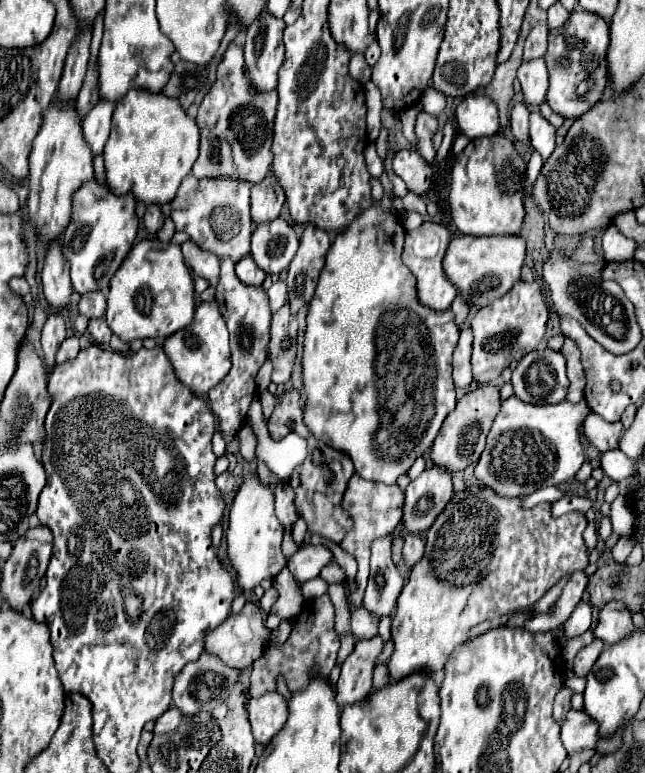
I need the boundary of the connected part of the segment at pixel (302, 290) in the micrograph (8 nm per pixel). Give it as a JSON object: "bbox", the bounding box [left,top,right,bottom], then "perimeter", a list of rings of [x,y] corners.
{"bbox":[287,225,331,315],"perimeter":[[[315,225],[305,227],[299,251],[295,253],[287,275],[291,313],[297,315],[313,299],[319,273],[325,267],[325,257],[329,247],[331,247],[331,241],[327,231],[317,229]]]}

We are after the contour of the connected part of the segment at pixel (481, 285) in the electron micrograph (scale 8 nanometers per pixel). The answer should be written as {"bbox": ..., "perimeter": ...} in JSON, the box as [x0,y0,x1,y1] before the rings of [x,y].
{"bbox":[443,235,525,309],"perimeter":[[[457,235],[451,239],[443,269],[447,279],[457,287],[459,295],[467,301],[469,307],[481,309],[483,305],[489,305],[491,301],[503,297],[517,281],[525,259],[525,241],[515,235],[503,235],[503,237],[469,237],[469,235]]]}

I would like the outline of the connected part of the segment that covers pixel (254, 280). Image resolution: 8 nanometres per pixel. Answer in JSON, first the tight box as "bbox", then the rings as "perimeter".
{"bbox":[235,257,265,285],"perimeter":[[[243,257],[239,265],[235,265],[235,271],[237,271],[237,277],[247,285],[263,285],[265,281],[265,273],[255,265],[251,257]]]}

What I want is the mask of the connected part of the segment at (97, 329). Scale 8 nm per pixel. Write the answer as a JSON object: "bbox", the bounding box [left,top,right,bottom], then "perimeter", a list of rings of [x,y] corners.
{"bbox":[89,319,113,345],"perimeter":[[[91,319],[89,321],[89,335],[99,343],[99,345],[109,345],[109,339],[113,335],[113,331],[109,329],[105,319]]]}

